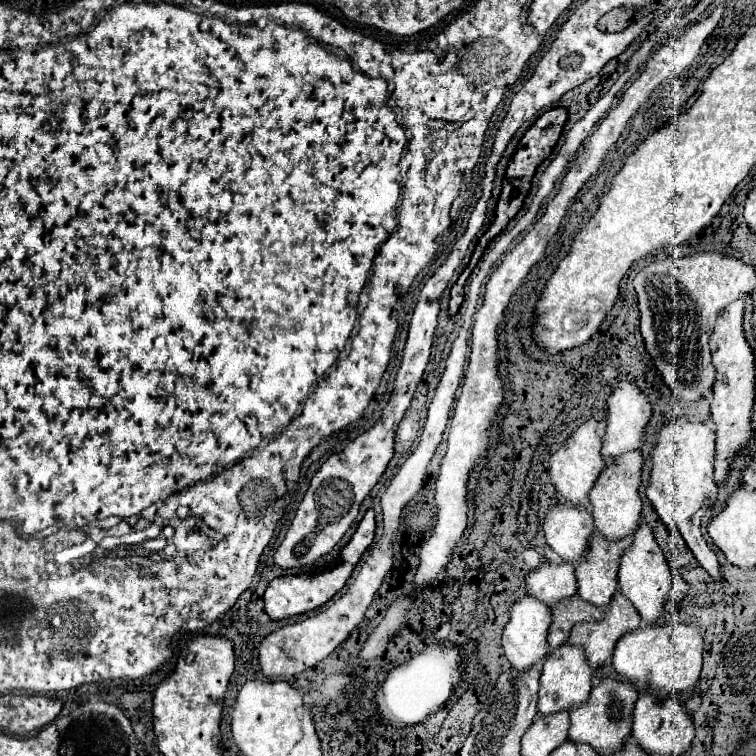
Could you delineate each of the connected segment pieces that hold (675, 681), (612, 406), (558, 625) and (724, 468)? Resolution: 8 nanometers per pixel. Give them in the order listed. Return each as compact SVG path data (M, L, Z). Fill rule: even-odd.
M684 622L640 626L620 636L612 654L612 666L620 676L636 684L648 684L652 690L684 692L694 686L702 670L702 634L696 626Z
M618 380L616 388L612 390L610 398L606 400L606 436L604 436L604 446L602 446L602 456L606 462L612 462L614 458L618 458L620 454L628 452L630 448L638 450L642 446L642 438L644 438L644 426L650 420L652 408L646 400L646 396L638 390L638 386L632 380Z
M578 594L572 596L572 600L564 600L564 604L554 604L550 612L552 612L552 628L548 630L548 646L552 650L568 642L570 630L576 622L584 622L584 620L594 622L594 620L602 620L604 616L602 608L596 608L586 600L580 600Z
M736 300L720 312L716 318L714 332L710 336L710 352L712 364L716 368L716 384L714 384L714 398L712 398L712 420L716 424L716 460L714 460L714 478L722 484L730 470L730 462L738 450L746 448L754 432L750 428L750 416L754 406L754 354L744 338L742 330L744 318L744 300Z

